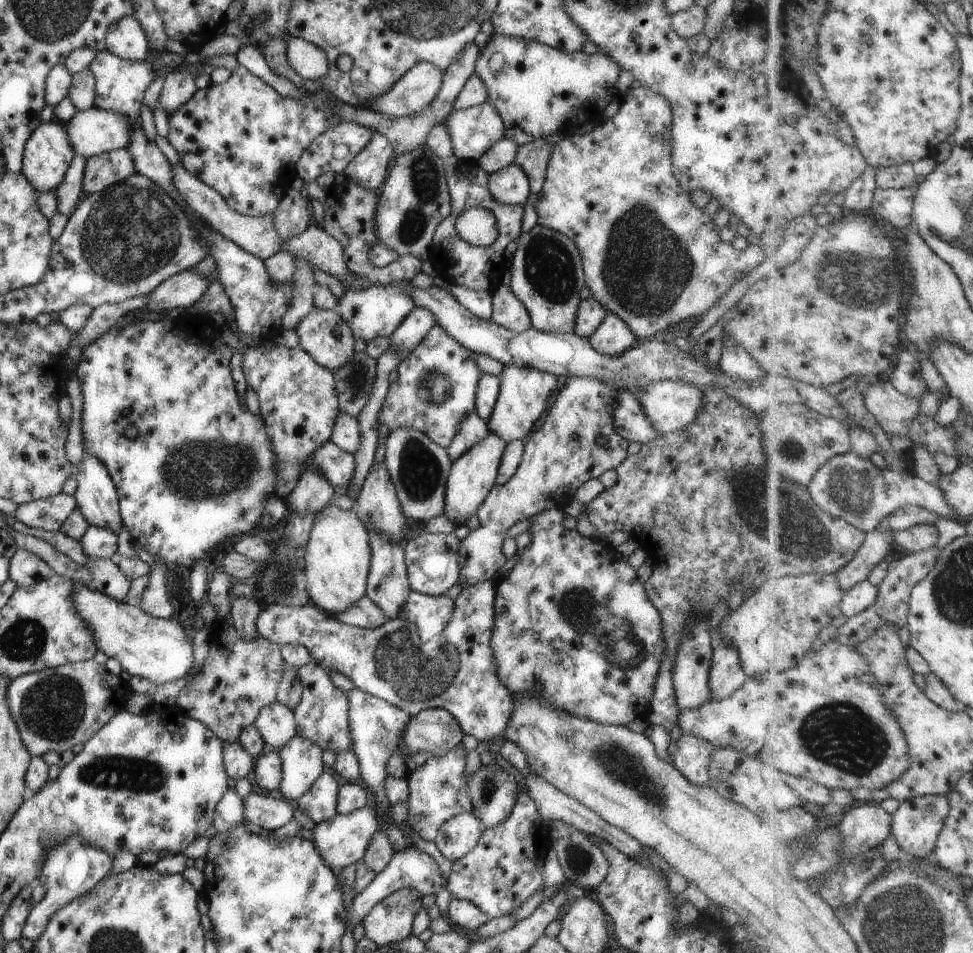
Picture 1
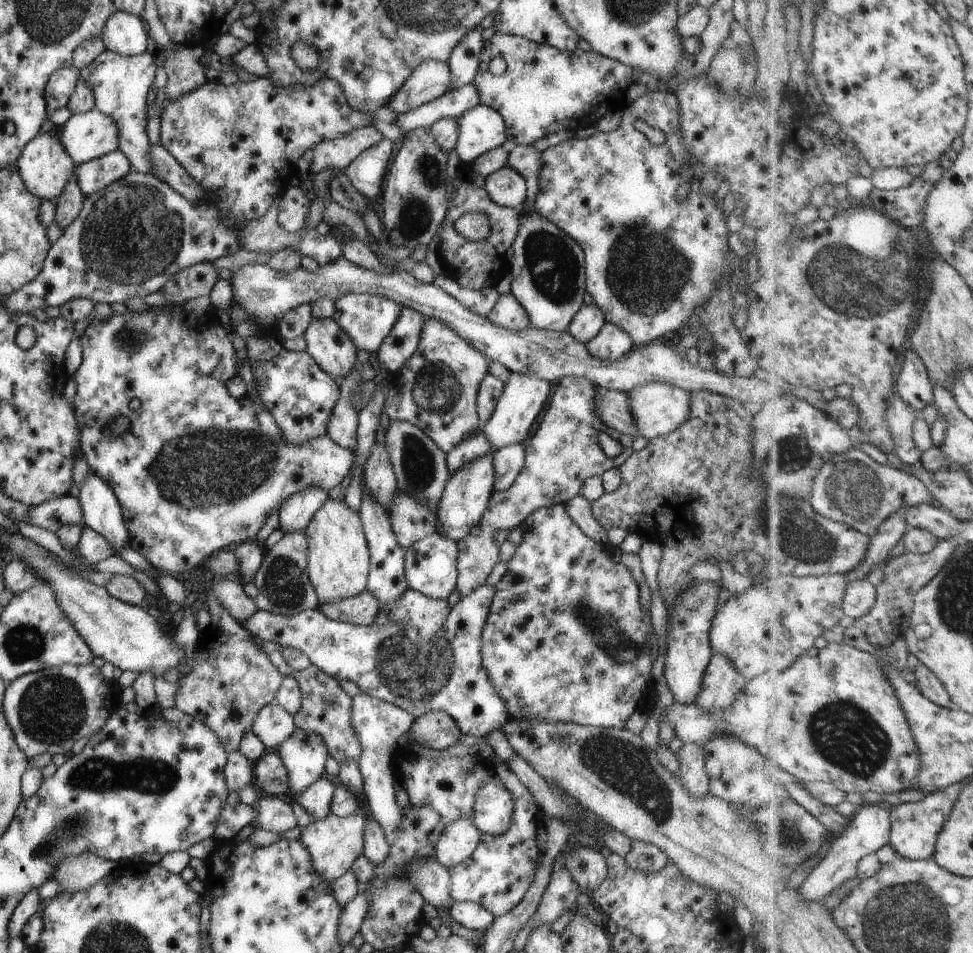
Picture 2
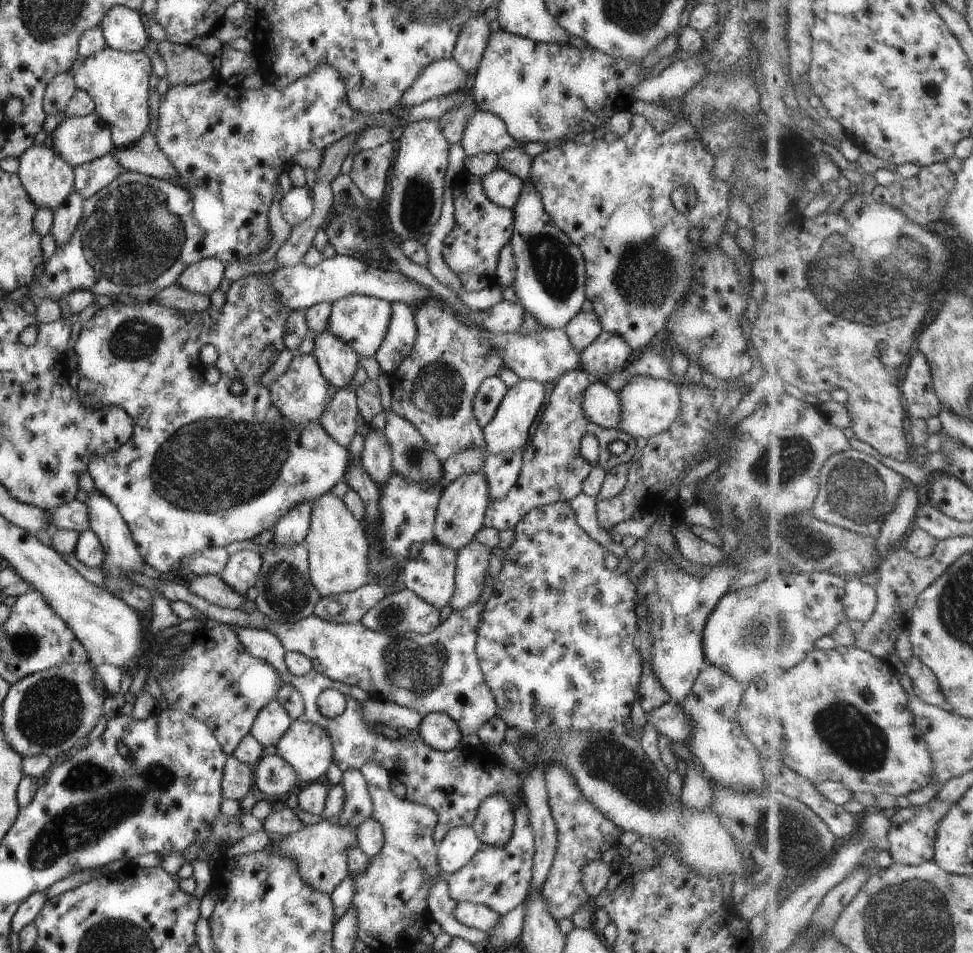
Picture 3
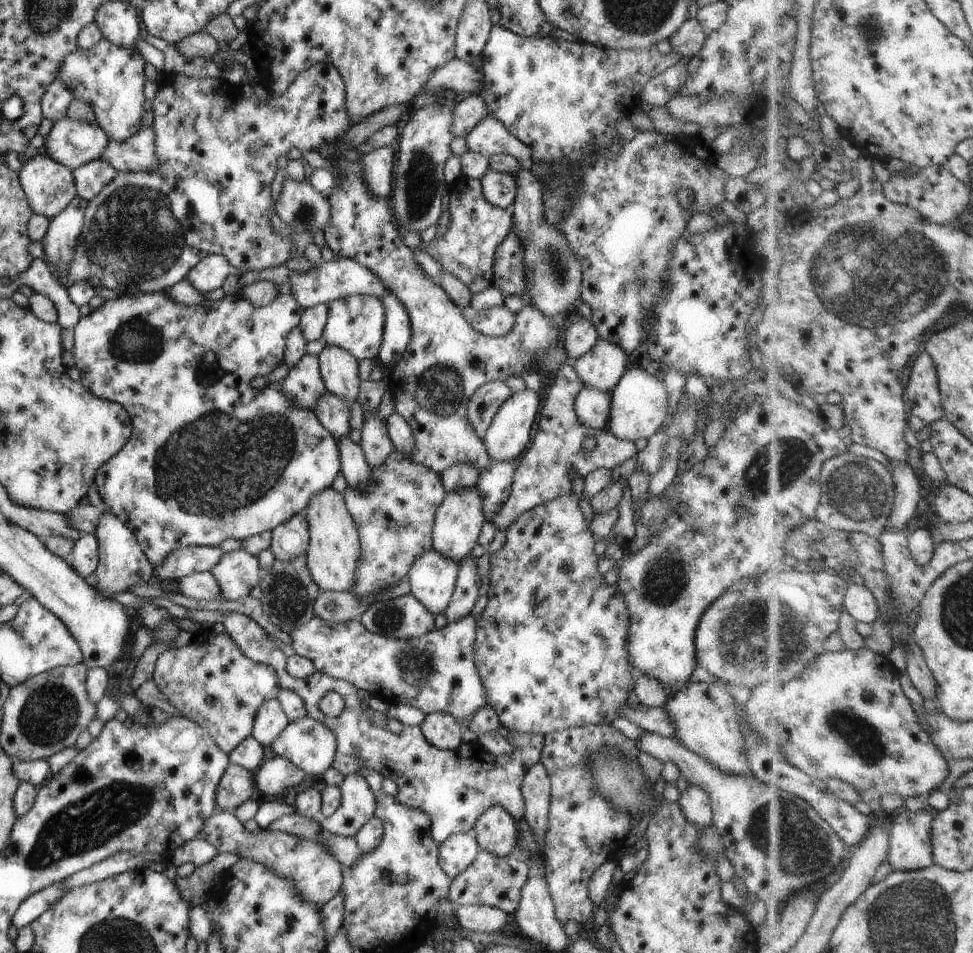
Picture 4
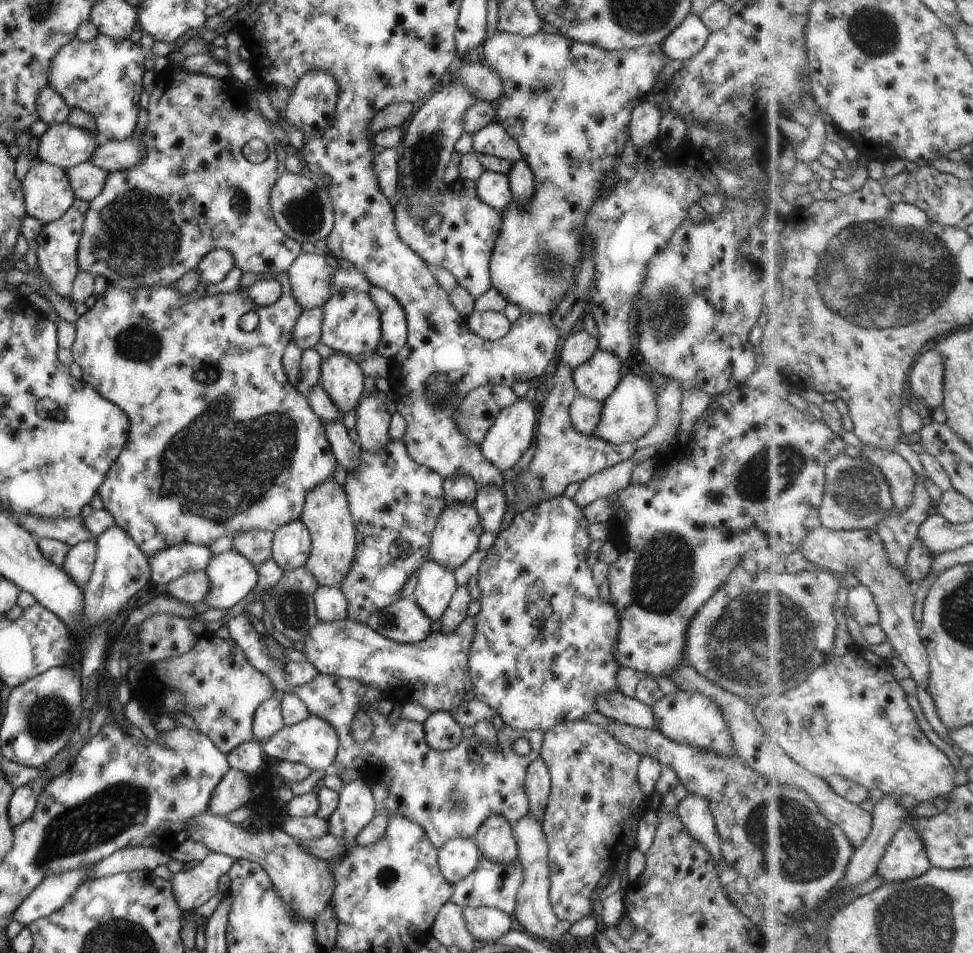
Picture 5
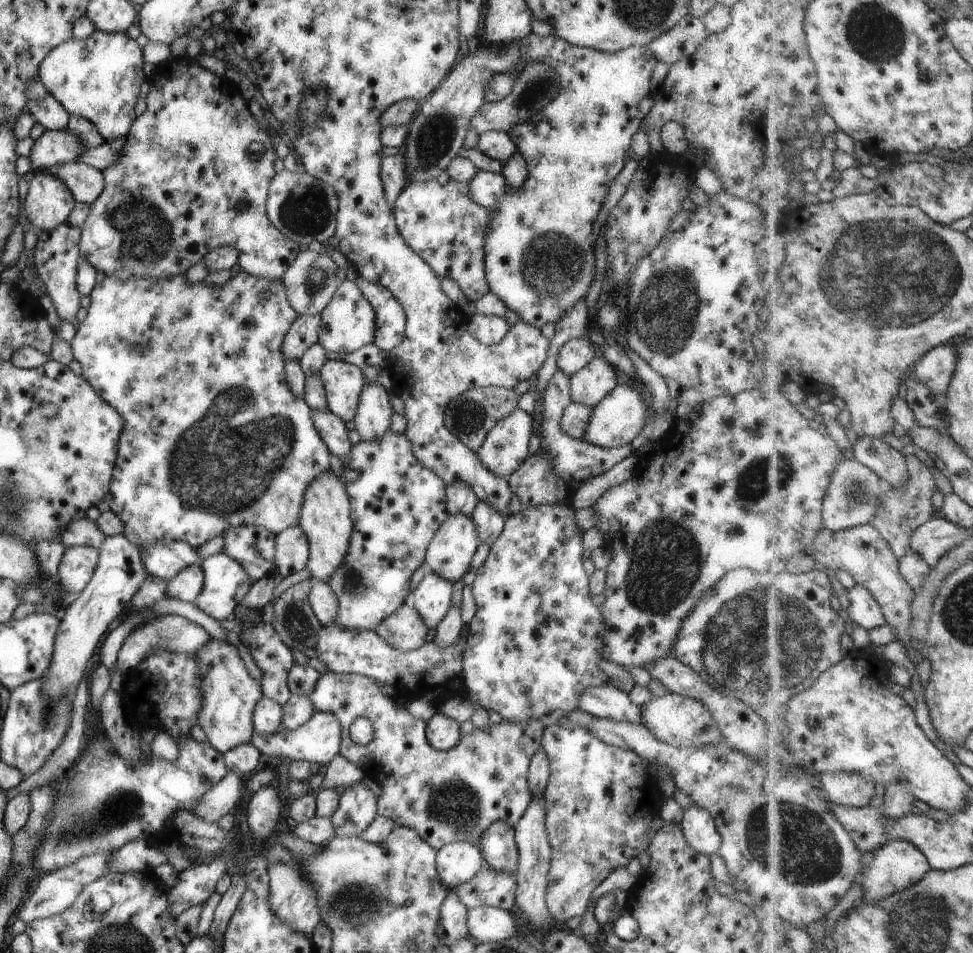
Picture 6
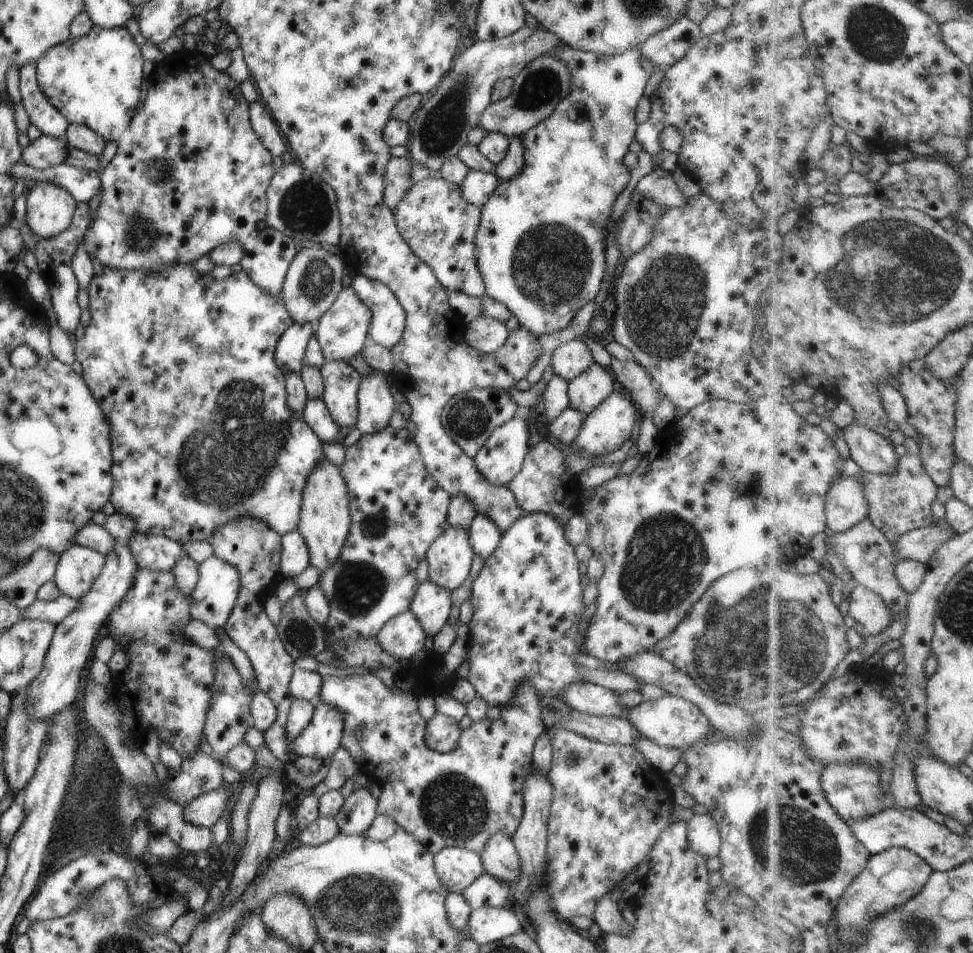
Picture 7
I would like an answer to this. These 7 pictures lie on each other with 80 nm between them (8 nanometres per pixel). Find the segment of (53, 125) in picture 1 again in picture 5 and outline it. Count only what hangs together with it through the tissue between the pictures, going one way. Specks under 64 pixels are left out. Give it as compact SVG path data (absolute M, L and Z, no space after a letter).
M33 159L20 182L25 211L43 225L58 220L74 200L65 169Z

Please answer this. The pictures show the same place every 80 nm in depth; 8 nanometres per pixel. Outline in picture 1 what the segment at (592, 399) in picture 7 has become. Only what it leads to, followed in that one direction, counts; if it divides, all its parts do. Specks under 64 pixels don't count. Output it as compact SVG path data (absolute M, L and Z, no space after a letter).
M607 313L595 332L588 336L589 344L599 354L617 356L635 340L629 327L614 314Z

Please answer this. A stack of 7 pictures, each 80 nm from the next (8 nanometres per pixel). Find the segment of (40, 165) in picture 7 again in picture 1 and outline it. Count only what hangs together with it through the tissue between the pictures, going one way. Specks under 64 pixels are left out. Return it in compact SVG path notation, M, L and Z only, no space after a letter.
M95 106L75 111L63 125L71 150L86 159L125 148L132 131L126 116Z

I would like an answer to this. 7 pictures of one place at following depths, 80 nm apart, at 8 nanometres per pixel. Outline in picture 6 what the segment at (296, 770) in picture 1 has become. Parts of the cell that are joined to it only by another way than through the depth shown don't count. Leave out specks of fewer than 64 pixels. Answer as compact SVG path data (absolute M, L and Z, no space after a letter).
M314 712L308 720L295 730L286 730L284 727L273 734L253 734L248 744L257 748L258 752L279 759L280 761L306 761L317 766L331 762L338 754L340 746L340 728L335 715L329 712Z

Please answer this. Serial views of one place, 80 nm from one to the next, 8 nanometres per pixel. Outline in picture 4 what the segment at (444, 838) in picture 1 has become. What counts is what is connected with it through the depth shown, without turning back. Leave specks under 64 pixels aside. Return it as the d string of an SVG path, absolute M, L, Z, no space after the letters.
M472 832L451 833L438 846L439 868L452 879L473 862L479 850Z

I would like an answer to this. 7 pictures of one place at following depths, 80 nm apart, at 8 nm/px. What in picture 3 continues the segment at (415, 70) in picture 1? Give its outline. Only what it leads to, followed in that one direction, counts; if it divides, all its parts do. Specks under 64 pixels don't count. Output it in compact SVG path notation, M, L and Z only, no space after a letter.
M451 58L430 62L399 99L397 111L420 105L468 86L470 77Z

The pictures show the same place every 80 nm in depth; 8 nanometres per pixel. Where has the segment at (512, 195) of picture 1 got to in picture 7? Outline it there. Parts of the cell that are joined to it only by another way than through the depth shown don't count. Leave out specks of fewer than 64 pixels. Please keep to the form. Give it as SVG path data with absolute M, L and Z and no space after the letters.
M470 170L458 184L461 198L470 205L480 207L487 202L499 184L498 176L491 173Z

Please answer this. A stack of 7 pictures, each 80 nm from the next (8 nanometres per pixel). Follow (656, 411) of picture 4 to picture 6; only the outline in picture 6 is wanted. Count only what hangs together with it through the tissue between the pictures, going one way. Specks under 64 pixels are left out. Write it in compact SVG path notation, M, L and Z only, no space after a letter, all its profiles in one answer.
M616 384L611 392L593 407L589 424L581 440L585 440L587 444L595 444L604 448L621 447L633 441L633 438L641 432L651 410L645 403L643 393L639 390L639 384L636 386Z

